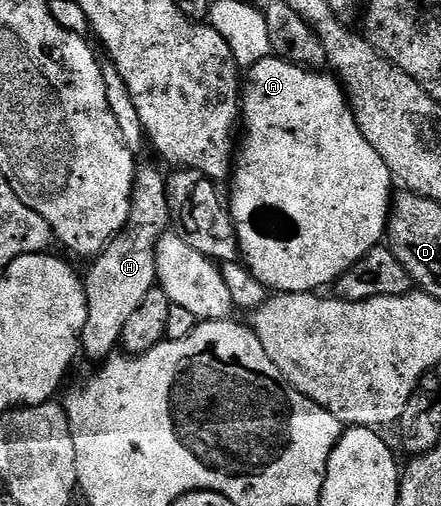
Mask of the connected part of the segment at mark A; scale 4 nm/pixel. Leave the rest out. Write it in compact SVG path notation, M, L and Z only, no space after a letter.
M272 54L261 60L256 66L248 69L247 79L243 84L243 99L241 101L240 115L243 117L243 128L245 124L245 145L240 145L239 151L235 156L235 167L231 172L231 185L233 184L233 197L228 197L227 203L229 206L229 213L233 216L233 225L237 231L237 246L239 249L240 259L243 261L250 274L258 280L259 283L264 284L266 289L272 290L277 294L284 294L286 292L312 292L316 293L321 290L324 284L332 285L343 273L351 266L355 266L355 262L359 262L366 256L371 249L378 247L386 239L387 229L389 226L389 205L395 195L395 181L391 170L387 170L387 162L383 162L383 158L379 158L379 154L375 154L375 146L371 146L371 142L367 142L367 138L363 138L363 130L359 130L359 126L353 117L353 111L349 108L349 101L345 94L345 89L341 87L340 80L332 74L326 74L321 70L310 70L308 68L300 68L298 64L292 64L289 60L281 60L279 57Z

